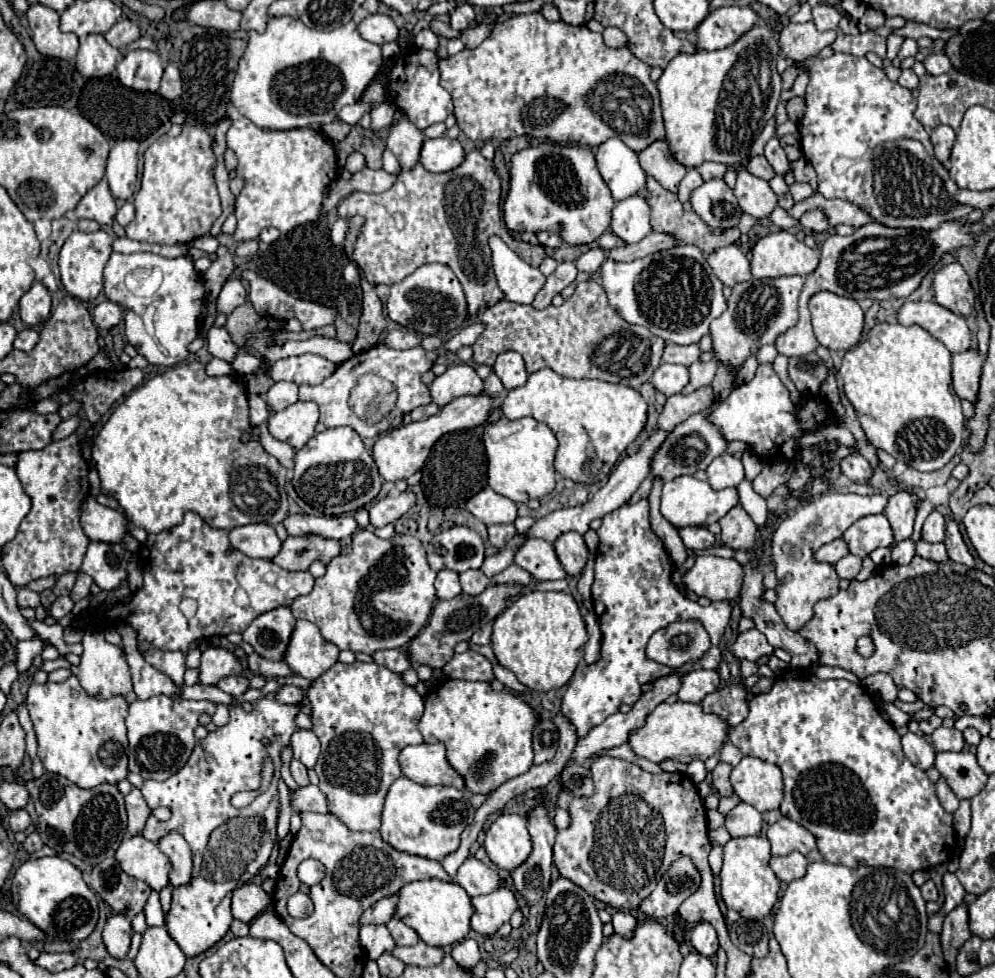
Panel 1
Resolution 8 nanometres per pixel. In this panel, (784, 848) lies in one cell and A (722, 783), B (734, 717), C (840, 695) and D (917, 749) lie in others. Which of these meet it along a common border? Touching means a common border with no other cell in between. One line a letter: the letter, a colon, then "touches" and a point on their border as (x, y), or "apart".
A: apart
B: apart
C: touches (803, 826)
D: apart

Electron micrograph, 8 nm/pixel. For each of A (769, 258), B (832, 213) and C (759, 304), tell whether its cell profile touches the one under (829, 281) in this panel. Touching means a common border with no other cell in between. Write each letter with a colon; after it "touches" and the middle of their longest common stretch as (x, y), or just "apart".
A: touches (817, 265)
B: touches (863, 225)
C: touches (797, 310)

